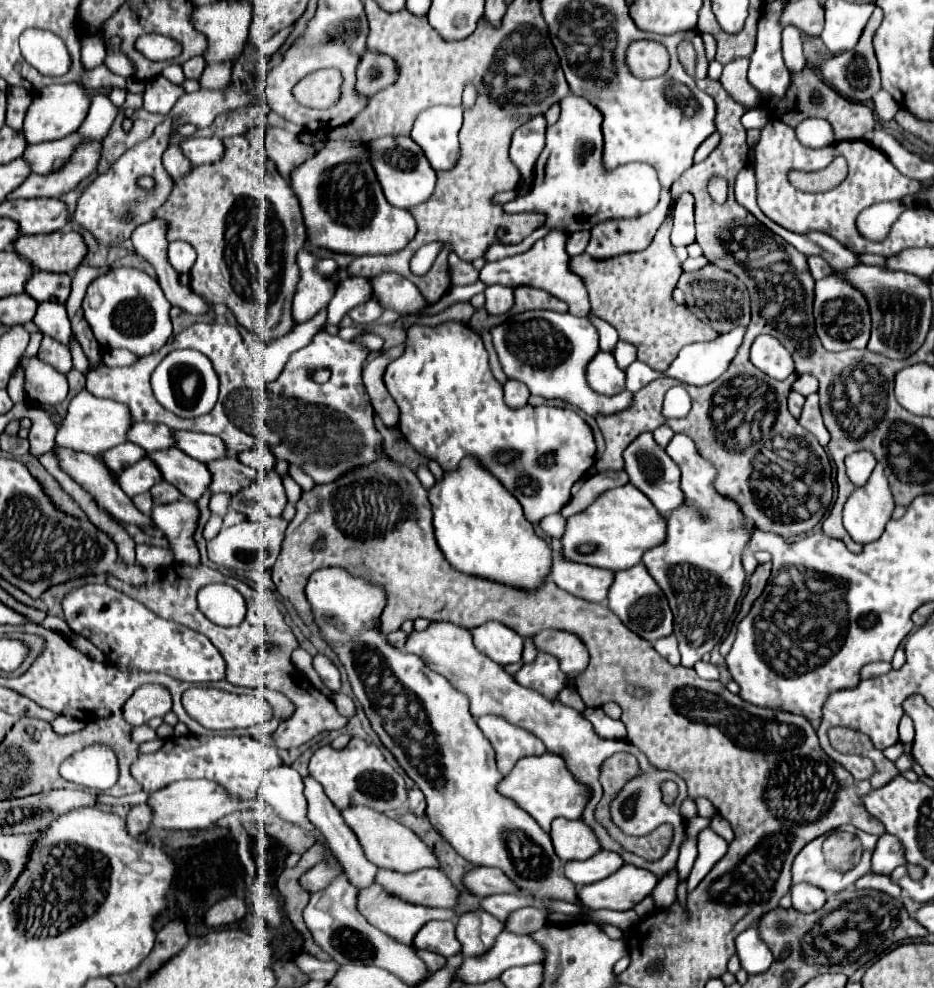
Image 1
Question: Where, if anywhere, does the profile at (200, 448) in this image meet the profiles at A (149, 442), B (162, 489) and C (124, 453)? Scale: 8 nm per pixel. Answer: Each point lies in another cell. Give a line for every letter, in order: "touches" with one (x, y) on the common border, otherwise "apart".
A: touches (174, 437)
B: apart
C: apart

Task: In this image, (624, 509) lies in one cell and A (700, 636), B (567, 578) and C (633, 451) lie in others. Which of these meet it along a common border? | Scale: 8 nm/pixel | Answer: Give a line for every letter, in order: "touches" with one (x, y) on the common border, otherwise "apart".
A: touches (659, 544)
B: touches (586, 563)
C: touches (649, 499)

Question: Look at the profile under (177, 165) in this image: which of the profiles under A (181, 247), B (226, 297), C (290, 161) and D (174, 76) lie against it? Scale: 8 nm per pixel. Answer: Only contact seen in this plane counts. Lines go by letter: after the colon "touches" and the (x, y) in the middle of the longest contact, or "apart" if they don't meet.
A: apart
B: touches (184, 176)
C: apart
D: apart

